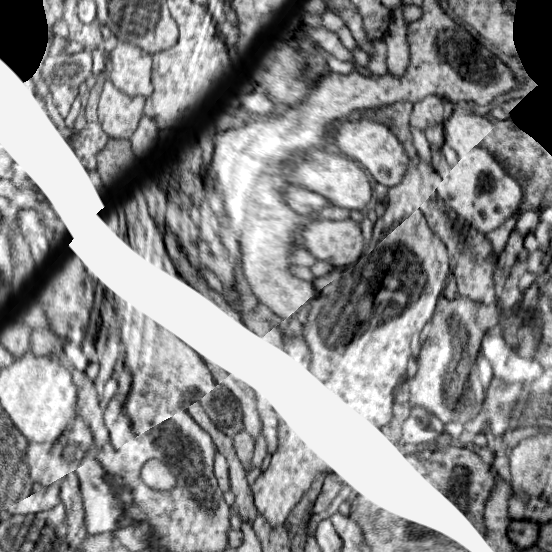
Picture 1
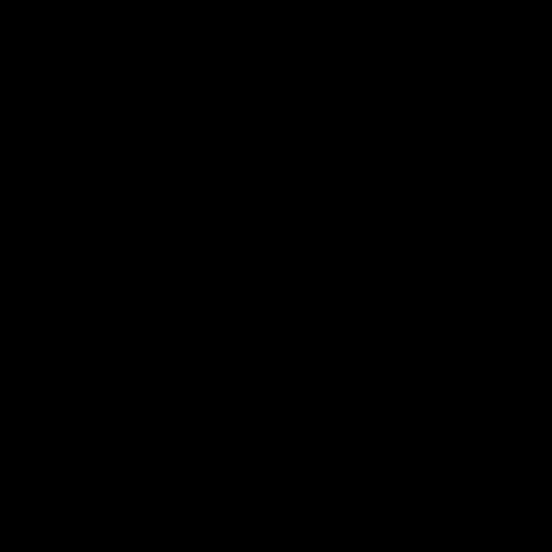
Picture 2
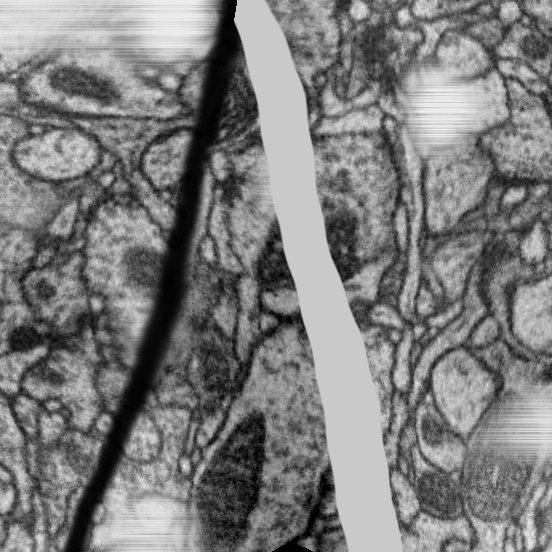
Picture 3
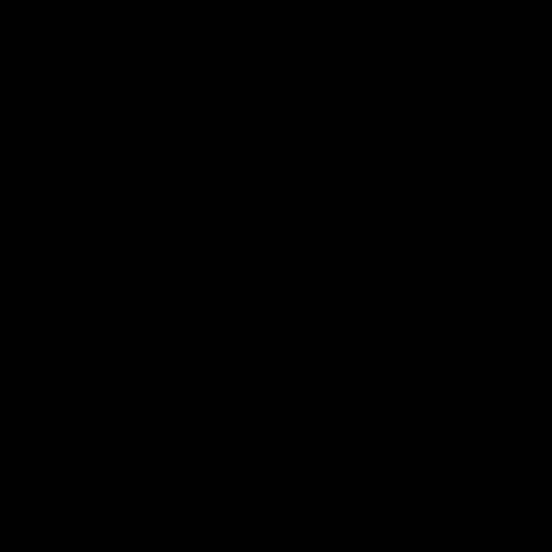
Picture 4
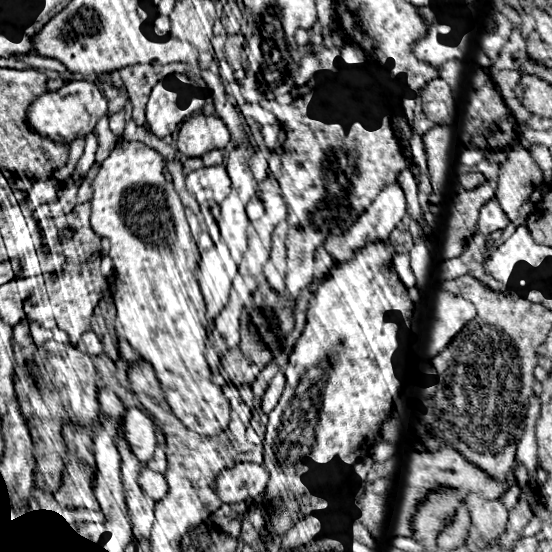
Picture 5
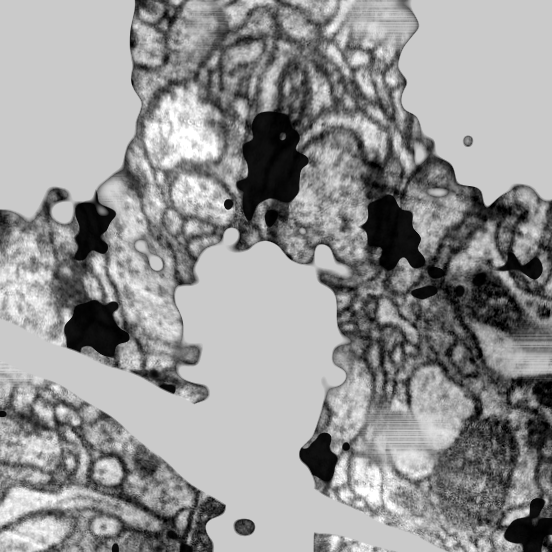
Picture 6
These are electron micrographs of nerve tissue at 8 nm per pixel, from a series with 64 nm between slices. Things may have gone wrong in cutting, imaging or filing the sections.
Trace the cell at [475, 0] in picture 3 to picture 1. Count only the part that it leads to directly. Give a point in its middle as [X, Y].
[129, 0]

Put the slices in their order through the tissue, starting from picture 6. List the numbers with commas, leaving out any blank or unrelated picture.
6, 3, 5, 1

